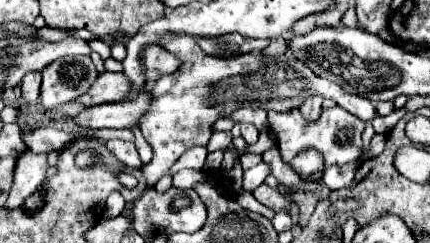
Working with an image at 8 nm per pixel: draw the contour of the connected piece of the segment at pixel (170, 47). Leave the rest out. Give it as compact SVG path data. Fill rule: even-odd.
M163 37L161 47L177 55L183 65L175 73L165 75L155 83L155 89L151 91L151 109L141 121L143 137L155 151L153 161L141 167L149 187L153 187L187 149L195 145L207 145L213 125L221 117L221 113L231 113L241 107L287 111L307 97L319 93L325 99L333 99L339 107L347 109L363 121L371 121L377 115L371 101L355 97L327 79L315 77L311 69L295 61L291 53L285 53L281 57L247 53L231 59L221 59L201 53L201 47L195 43L193 37Z

